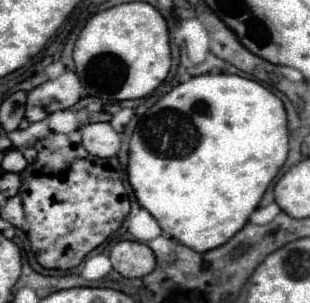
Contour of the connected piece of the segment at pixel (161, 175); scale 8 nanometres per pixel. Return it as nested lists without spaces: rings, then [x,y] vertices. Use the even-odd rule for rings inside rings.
[[[206,73],[206,75],[198,75],[198,77],[190,77],[188,81],[176,85],[170,93],[166,93],[156,105],[152,105],[144,117],[140,119],[132,139],[130,139],[130,159],[128,159],[128,179],[130,185],[136,193],[138,203],[150,211],[150,215],[158,221],[158,225],[162,227],[164,233],[168,233],[170,237],[174,237],[176,241],[180,241],[182,245],[198,251],[198,253],[206,253],[210,249],[216,249],[220,245],[224,245],[228,239],[232,239],[246,223],[250,213],[258,207],[264,191],[268,189],[268,185],[274,181],[274,177],[278,175],[280,167],[284,165],[288,155],[288,119],[286,119],[286,109],[284,103],[266,87],[262,87],[258,81],[254,79],[246,79],[240,75],[226,75],[226,73]]]

